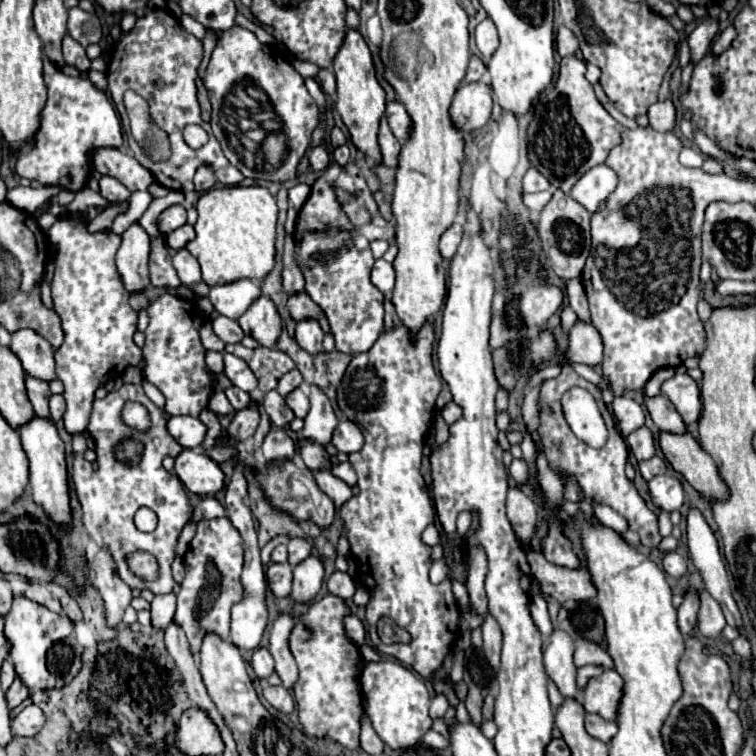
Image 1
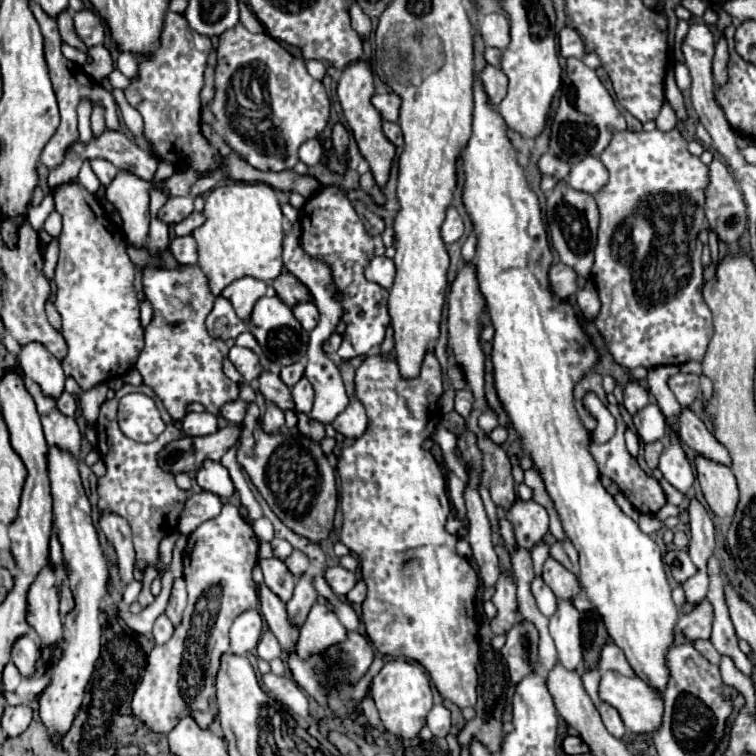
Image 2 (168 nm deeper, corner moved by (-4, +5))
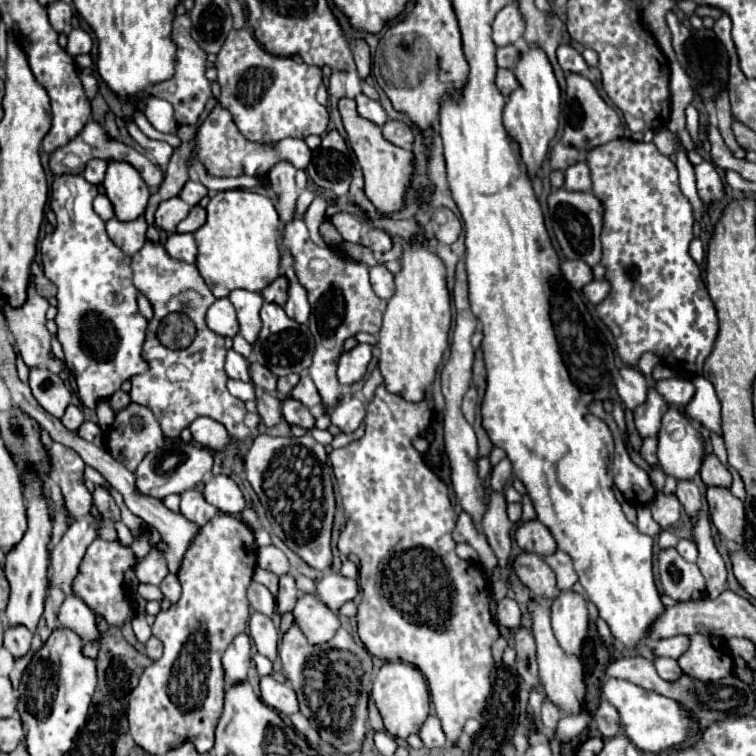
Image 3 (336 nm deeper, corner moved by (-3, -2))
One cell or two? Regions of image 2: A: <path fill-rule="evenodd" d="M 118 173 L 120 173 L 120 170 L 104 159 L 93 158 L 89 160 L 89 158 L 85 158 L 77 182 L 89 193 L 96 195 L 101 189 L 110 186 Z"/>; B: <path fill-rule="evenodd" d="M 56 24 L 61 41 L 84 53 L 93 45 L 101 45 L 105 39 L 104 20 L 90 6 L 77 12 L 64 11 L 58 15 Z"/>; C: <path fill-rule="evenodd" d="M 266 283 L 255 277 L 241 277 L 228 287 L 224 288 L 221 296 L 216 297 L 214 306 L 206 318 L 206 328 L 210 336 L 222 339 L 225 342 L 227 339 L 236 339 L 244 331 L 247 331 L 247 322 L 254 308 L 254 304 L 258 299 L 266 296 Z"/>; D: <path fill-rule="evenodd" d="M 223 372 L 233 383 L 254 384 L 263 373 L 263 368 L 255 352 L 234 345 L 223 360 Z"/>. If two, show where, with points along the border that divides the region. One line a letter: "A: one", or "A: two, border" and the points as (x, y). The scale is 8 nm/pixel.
A: two, border (90, 160), (91, 169), (102, 188)
B: two, border (72, 12), (74, 30), (88, 47)
C: two, border (221, 297), (224, 297), (230, 303), (235, 313), (246, 322)
D: two, border (227, 357), (236, 370), (244, 382)

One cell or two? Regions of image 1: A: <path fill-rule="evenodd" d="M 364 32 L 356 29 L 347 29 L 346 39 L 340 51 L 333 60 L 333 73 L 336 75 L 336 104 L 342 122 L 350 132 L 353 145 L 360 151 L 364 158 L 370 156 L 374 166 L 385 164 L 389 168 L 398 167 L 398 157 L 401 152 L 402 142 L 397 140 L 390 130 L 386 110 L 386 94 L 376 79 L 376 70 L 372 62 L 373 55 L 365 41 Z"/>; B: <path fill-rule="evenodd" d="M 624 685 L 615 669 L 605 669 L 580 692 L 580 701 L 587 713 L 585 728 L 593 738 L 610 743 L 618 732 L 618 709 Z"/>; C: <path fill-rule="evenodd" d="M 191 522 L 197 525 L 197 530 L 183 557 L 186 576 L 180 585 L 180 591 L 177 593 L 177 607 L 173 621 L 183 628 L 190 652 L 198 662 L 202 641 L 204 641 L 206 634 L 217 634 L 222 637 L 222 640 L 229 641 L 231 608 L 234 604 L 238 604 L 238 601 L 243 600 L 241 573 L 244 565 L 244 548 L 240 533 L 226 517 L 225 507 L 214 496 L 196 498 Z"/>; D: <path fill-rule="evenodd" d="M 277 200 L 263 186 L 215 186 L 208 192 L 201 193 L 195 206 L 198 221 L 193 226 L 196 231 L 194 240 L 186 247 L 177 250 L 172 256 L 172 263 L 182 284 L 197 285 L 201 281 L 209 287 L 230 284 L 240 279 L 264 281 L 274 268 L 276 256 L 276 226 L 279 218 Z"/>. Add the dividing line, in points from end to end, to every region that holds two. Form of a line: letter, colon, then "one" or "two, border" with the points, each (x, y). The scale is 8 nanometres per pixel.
A: two, border (385, 116), (378, 122), (376, 135), (381, 153), (381, 162)
B: two, border (587, 713), (598, 713), (605, 719), (616, 722)
C: two, border (225, 517), (205, 518), (195, 523)
D: two, border (186, 247), (199, 263), (202, 280)

